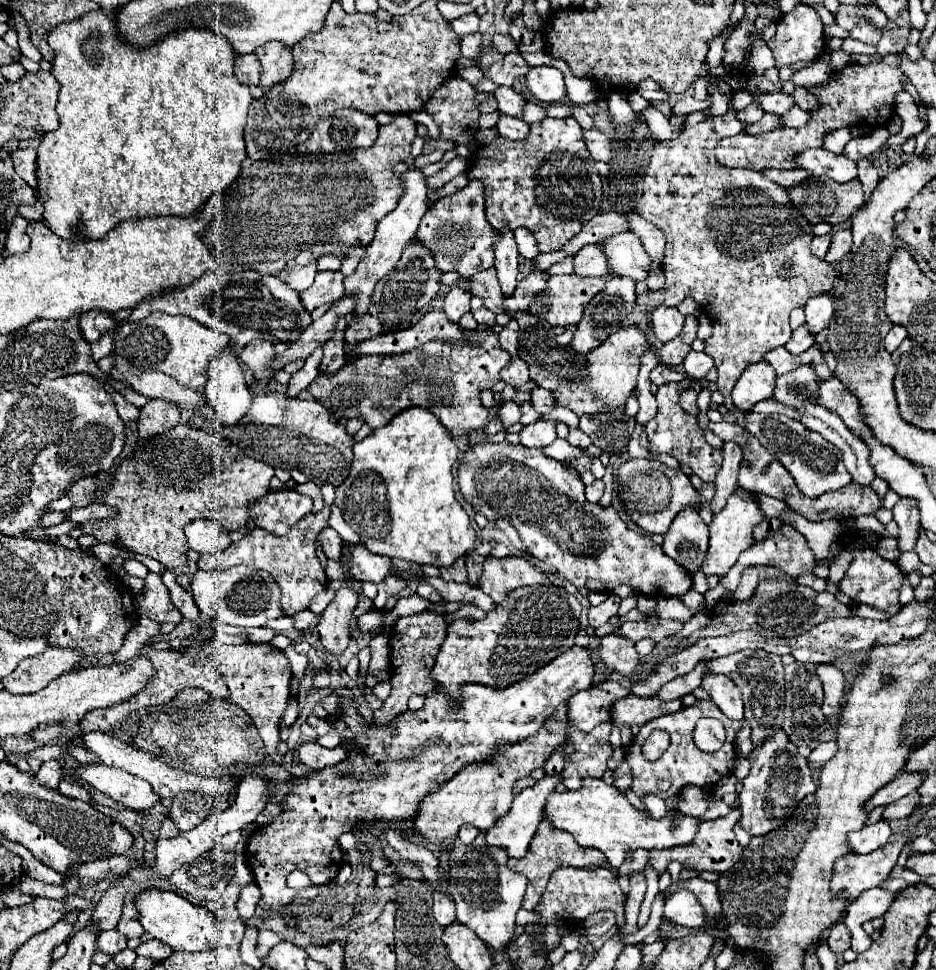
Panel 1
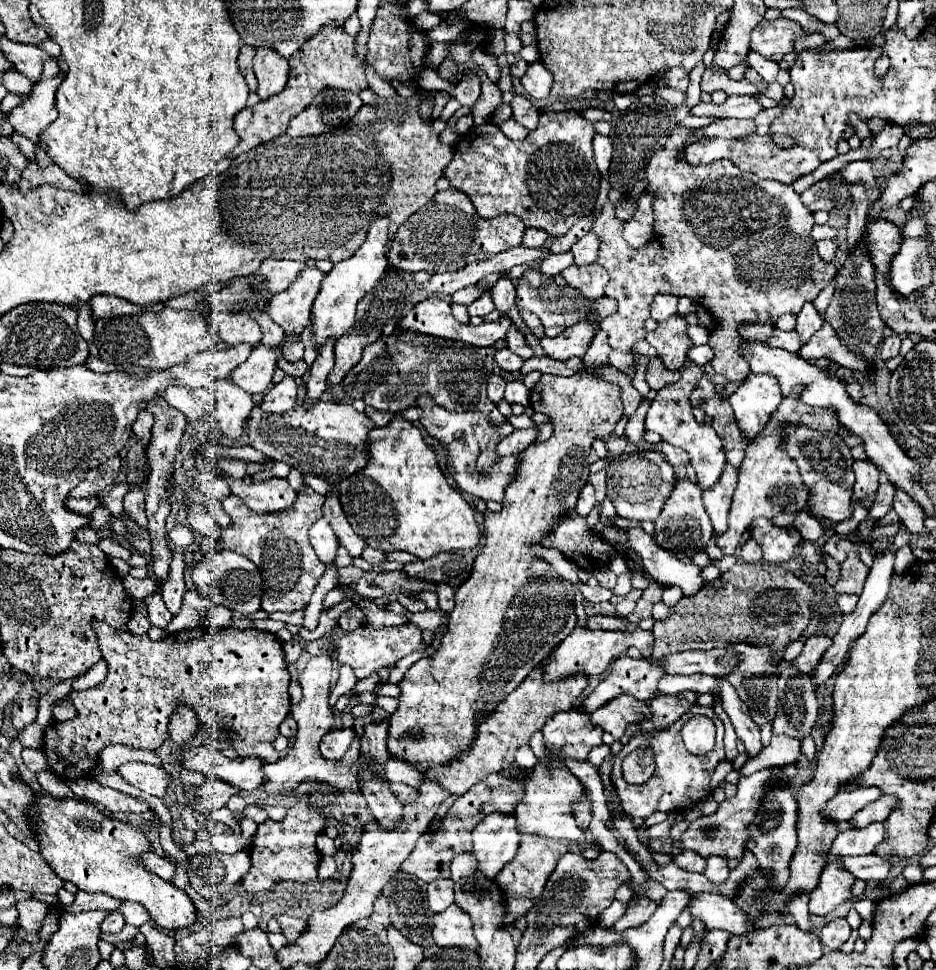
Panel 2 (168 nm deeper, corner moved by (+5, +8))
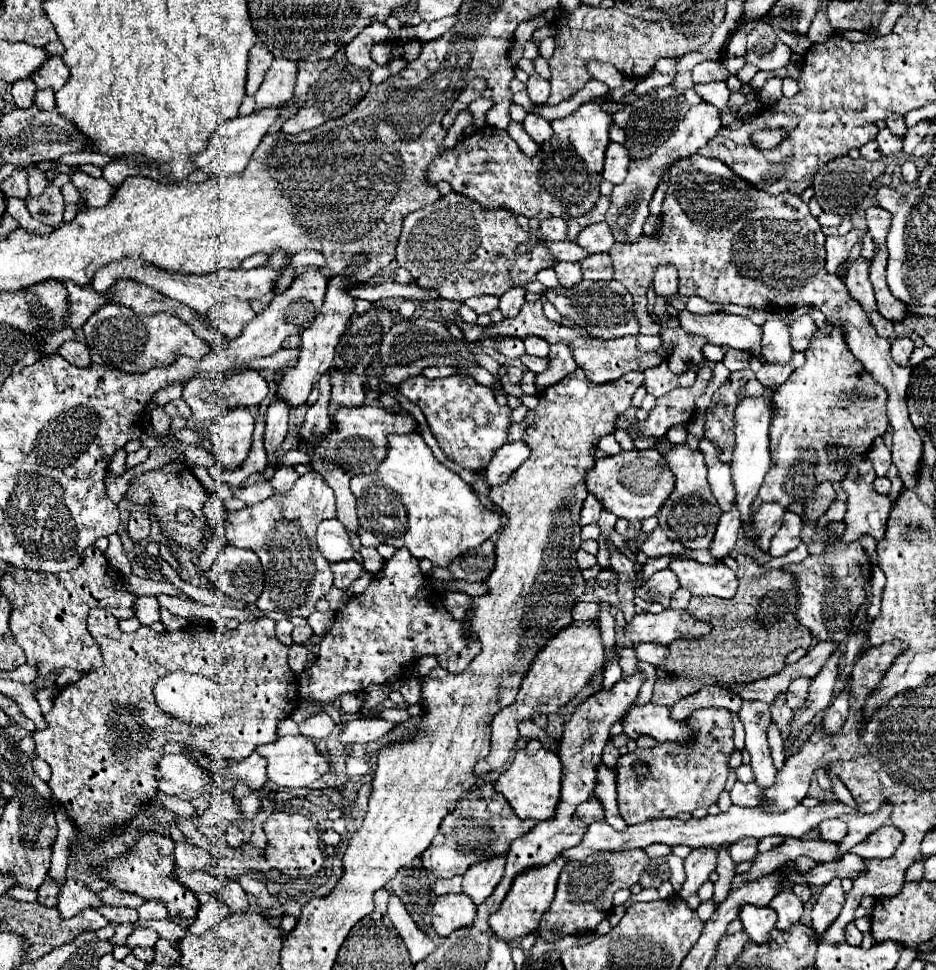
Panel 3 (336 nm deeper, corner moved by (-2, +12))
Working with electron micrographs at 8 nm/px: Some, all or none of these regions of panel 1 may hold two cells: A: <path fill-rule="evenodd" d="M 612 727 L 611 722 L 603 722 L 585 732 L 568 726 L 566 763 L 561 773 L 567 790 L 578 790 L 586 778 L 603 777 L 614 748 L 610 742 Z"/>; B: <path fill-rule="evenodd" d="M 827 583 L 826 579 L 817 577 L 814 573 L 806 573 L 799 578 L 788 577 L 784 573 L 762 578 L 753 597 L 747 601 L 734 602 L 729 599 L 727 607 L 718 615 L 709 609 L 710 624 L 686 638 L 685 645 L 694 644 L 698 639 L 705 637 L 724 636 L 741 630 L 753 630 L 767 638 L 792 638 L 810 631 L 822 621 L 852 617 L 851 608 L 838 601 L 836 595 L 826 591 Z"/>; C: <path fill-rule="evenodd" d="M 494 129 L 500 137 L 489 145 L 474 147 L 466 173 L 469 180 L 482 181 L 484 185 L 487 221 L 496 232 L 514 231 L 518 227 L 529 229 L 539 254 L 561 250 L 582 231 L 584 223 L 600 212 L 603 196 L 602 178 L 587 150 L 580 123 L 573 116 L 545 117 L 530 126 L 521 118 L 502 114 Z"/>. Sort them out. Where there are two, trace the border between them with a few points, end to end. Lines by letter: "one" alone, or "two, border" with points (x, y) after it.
A: one
B: two, border (796, 578), (797, 582), (810, 588), (818, 591), (825, 590)
C: two, border (530, 126), (527, 135), (522, 139), (515, 140), (500, 136)

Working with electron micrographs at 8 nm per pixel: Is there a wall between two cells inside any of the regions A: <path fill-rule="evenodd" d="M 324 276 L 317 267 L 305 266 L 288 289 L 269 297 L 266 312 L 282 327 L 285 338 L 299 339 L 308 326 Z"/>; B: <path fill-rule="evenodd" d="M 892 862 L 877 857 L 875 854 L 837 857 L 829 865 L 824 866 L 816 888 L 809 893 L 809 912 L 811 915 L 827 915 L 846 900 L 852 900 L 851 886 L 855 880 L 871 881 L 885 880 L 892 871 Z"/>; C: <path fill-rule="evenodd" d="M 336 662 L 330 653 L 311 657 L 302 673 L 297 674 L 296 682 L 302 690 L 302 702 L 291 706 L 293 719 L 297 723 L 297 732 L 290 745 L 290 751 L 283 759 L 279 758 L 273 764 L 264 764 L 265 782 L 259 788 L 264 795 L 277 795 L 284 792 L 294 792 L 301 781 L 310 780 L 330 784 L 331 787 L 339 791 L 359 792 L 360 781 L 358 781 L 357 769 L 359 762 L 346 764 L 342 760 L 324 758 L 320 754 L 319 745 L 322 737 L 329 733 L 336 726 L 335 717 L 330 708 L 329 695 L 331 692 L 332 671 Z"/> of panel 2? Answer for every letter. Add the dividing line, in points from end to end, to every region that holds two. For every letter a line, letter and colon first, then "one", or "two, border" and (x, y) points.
A: one
B: two, border (842, 858), (840, 865), (855, 879)
C: one

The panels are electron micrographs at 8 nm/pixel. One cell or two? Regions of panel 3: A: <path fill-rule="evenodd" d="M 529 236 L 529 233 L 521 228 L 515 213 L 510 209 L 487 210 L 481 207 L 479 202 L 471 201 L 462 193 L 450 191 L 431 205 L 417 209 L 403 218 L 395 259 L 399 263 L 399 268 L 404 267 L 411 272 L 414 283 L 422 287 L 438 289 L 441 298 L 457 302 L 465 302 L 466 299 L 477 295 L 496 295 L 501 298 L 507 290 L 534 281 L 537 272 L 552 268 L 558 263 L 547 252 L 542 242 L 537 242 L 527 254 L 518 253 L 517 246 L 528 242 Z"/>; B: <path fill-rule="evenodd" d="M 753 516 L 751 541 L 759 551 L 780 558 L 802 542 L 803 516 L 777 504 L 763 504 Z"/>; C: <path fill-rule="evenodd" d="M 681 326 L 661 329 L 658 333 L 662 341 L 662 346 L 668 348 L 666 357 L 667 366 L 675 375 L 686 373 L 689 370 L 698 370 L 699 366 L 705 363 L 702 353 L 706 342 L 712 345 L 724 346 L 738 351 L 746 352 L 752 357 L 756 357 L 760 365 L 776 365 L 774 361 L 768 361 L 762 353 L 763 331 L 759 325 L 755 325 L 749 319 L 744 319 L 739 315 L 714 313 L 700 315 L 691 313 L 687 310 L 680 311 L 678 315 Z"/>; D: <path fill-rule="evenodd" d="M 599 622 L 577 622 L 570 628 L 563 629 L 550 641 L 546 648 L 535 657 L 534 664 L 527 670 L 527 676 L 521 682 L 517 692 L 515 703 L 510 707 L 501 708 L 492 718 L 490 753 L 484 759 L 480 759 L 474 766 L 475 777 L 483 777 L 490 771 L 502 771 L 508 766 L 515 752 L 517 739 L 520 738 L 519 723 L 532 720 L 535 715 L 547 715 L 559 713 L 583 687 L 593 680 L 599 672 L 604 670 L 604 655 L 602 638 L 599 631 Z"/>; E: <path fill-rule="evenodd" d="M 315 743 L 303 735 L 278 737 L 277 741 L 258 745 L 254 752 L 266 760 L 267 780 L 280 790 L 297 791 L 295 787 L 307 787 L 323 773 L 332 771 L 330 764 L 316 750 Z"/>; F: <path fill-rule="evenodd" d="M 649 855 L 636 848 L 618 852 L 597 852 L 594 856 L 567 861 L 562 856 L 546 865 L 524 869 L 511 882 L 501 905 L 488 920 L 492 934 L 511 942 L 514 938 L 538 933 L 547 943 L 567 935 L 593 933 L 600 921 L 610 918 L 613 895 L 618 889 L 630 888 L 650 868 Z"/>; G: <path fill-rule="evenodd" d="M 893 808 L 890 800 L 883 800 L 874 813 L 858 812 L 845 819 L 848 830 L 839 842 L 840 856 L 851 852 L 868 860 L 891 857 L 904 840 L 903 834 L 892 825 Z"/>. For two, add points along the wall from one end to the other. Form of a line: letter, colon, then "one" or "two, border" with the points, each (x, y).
A: one
B: two, border (786, 510), (783, 513), (781, 524), (770, 540), (768, 552)
C: two, border (681, 326), (690, 334), (701, 336), (706, 341)
D: one
E: one
F: two, border (567, 861), (562, 866), (556, 881), (554, 896), (540, 916), (536, 931)
G: two, border (891, 824), (879, 826), (858, 842), (850, 851)

